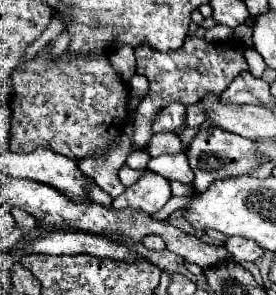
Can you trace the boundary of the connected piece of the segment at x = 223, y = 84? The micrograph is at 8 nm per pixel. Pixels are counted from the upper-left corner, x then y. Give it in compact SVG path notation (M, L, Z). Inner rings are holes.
M188 36L184 46L176 52L160 54L148 46L136 48L136 64L138 64L138 74L144 74L150 82L150 92L148 96L140 102L136 116L134 116L134 134L132 142L142 150L144 144L148 144L148 136L152 136L152 120L154 114L164 108L170 102L182 102L182 104L196 104L204 94L214 92L220 94L224 92L232 78L236 78L240 72L248 68L244 56L242 56L242 46L232 48L232 42L220 42L220 44L210 44L204 38Z

